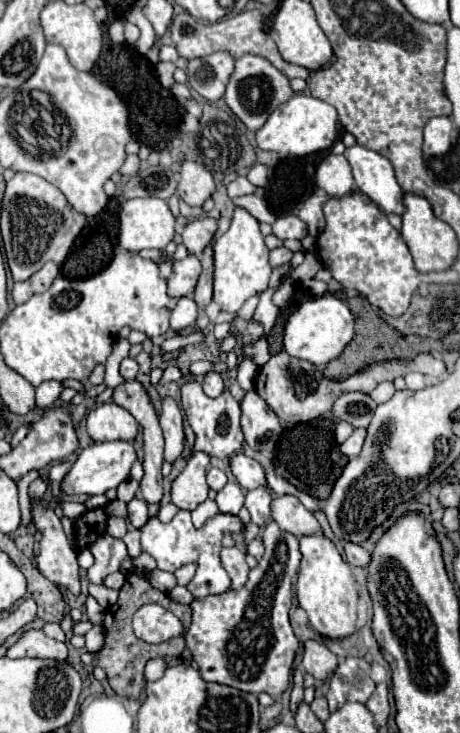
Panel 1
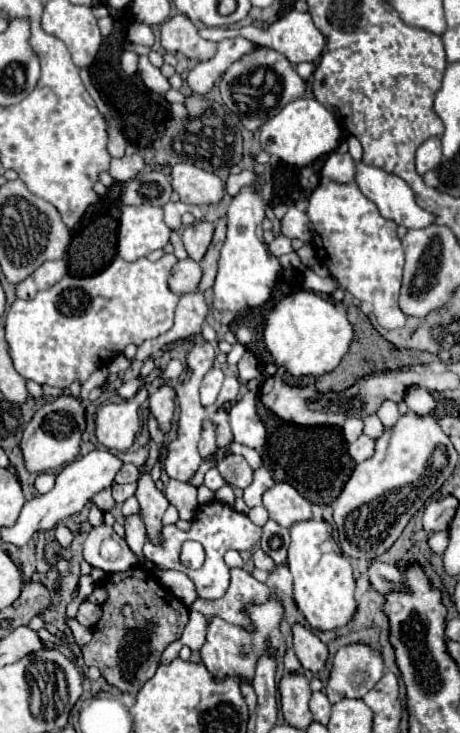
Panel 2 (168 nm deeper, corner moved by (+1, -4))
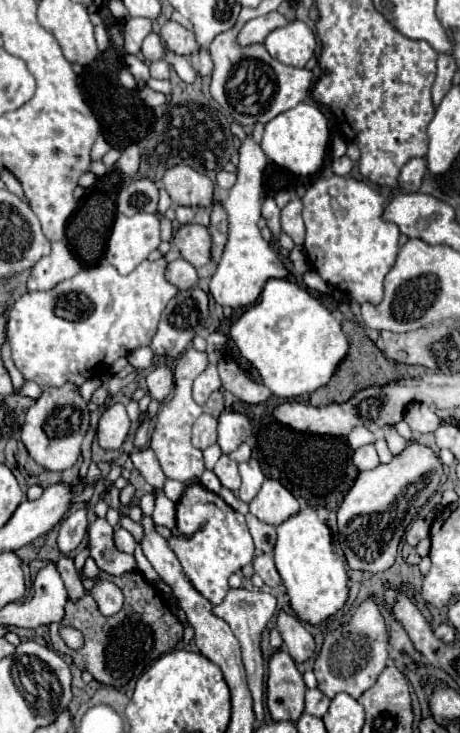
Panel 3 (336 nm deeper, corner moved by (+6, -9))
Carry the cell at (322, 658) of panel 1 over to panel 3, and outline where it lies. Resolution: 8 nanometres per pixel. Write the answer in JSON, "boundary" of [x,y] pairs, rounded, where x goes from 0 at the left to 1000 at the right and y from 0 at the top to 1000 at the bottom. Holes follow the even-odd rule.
{"boundary":[[[609,836],[604,861],[617,872],[626,894],[643,905],[657,905],[683,894],[683,869],[661,858],[661,853],[643,842],[635,842],[626,836]]]}

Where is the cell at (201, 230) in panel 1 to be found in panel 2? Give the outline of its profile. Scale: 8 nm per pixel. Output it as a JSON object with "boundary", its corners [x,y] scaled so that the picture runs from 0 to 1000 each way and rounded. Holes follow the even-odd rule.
{"boundary":[[[446,300],[424,303],[398,314],[393,325],[398,325],[398,333],[402,333],[411,349],[424,357],[437,357],[437,352],[446,349],[454,333],[459,333],[459,325],[463,325],[463,306],[446,303]]]}

